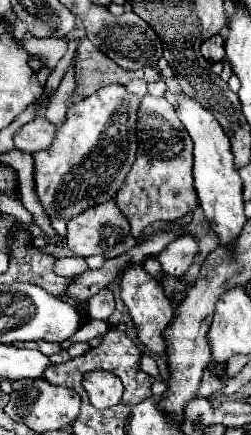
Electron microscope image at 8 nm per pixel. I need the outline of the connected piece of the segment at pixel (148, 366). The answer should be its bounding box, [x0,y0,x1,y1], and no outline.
[139,353,159,377]

